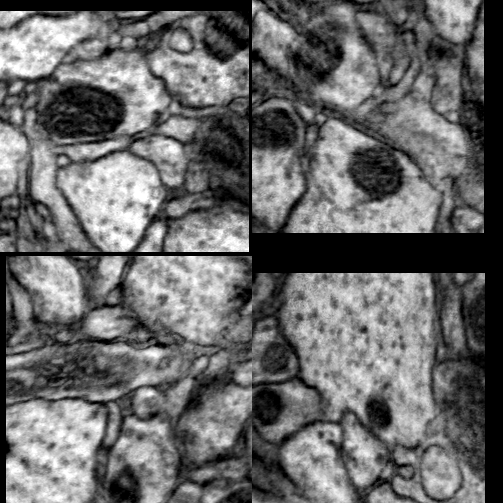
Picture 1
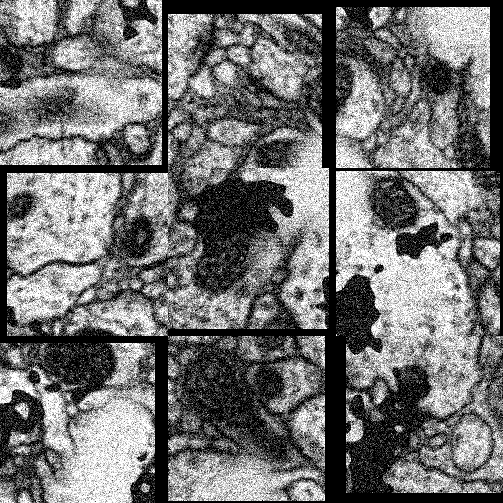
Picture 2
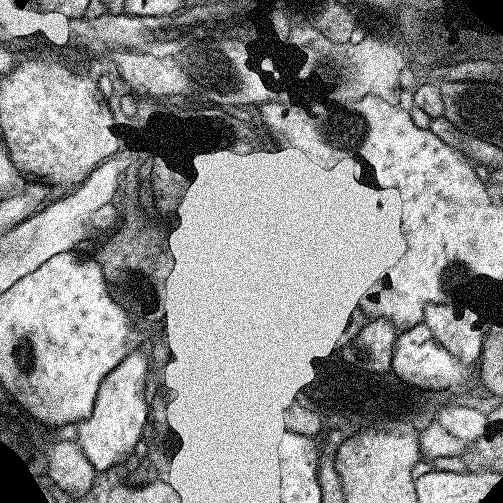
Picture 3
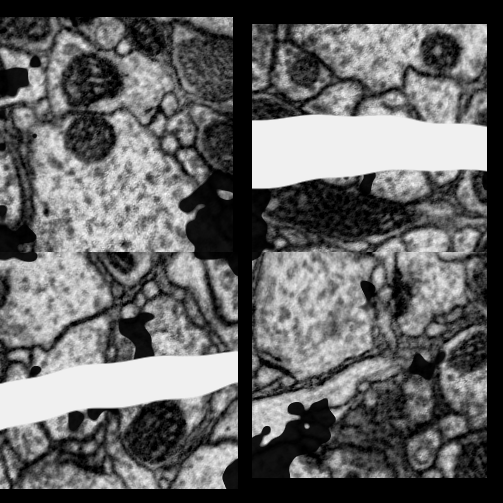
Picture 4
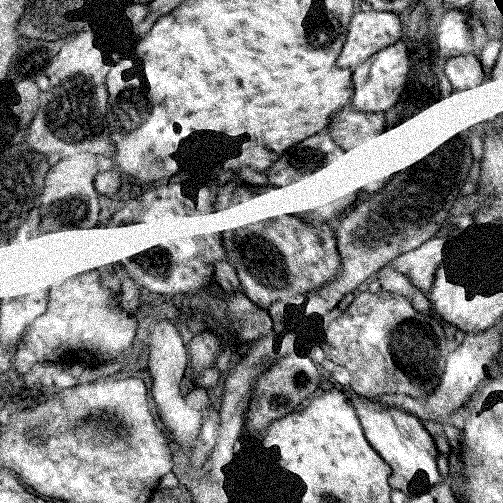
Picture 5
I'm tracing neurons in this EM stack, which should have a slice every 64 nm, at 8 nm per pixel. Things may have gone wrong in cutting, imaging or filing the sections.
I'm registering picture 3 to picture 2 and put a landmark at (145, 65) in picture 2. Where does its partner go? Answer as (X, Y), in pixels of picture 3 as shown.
(85, 166)

